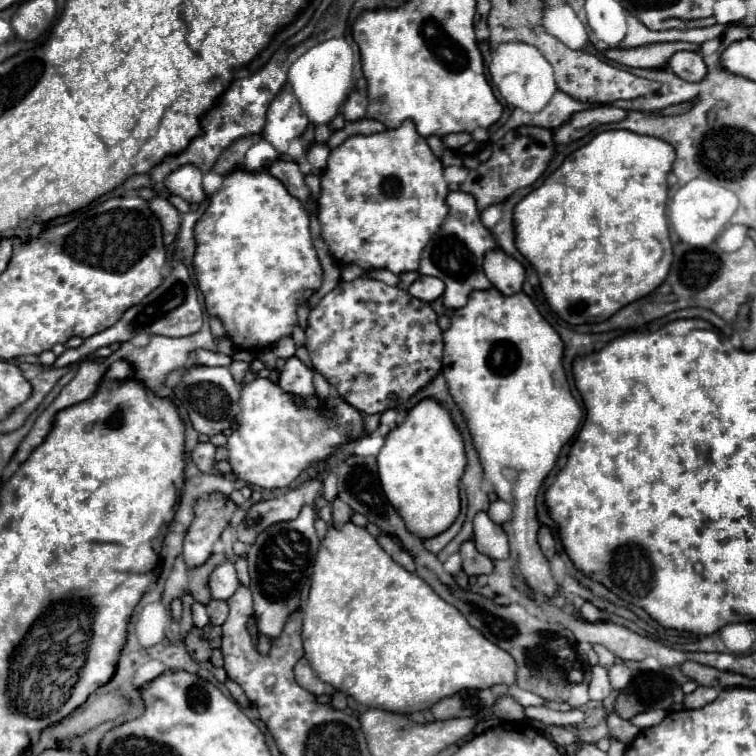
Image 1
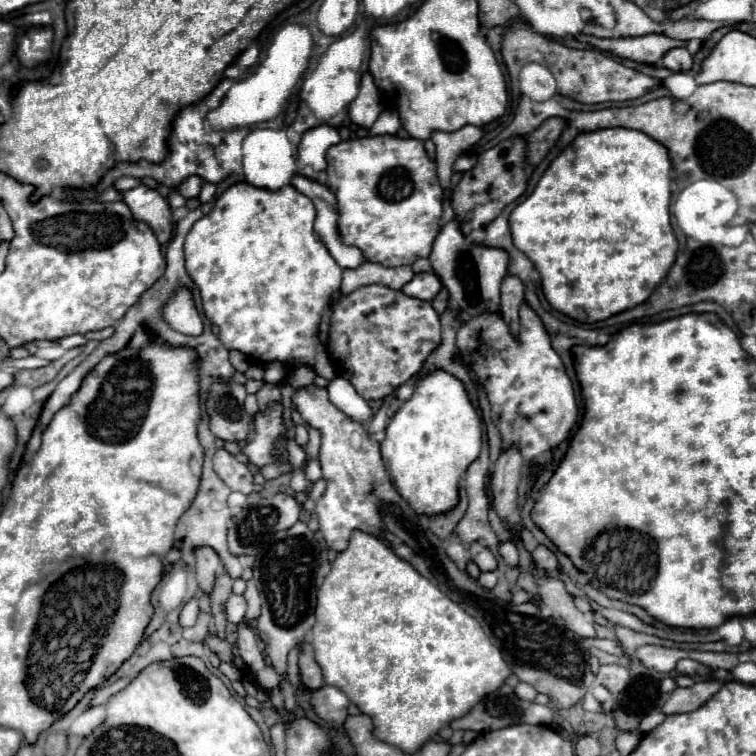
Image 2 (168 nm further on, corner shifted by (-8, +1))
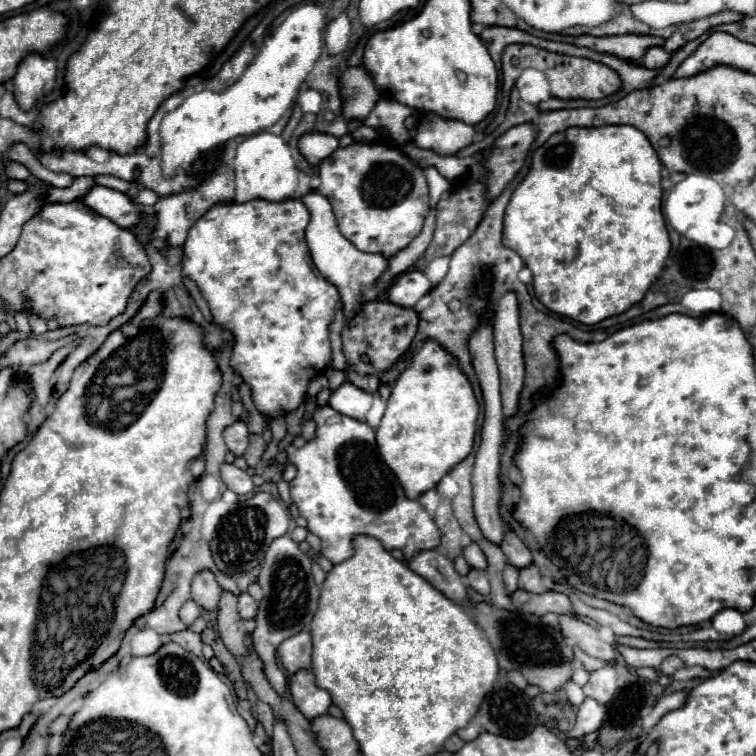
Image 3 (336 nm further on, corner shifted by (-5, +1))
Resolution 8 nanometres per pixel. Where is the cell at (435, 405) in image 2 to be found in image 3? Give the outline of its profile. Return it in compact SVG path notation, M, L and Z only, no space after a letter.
M428 340L414 356L410 368L406 368L400 378L396 380L390 400L386 404L384 418L376 428L376 442L382 460L386 466L396 474L402 490L408 498L418 498L428 490L434 490L438 482L456 466L460 464L470 452L476 434L476 420L478 420L478 402L474 398L472 386L468 378L458 368L454 356L450 356L444 348Z

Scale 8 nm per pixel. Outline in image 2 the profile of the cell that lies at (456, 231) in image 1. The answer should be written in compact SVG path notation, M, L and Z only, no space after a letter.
M451 220L447 226L441 228L429 260L437 276L441 278L443 286L447 286L451 298L463 312L467 312L469 316L499 312L499 288L501 280L507 276L507 260L509 260L505 250L469 244L459 230L459 222Z

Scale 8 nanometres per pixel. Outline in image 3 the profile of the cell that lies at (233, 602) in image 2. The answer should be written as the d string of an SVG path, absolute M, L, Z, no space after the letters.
M242 592L238 596L238 614L240 614L240 618L250 620L250 618L256 616L256 610L258 610L258 604L254 602L254 598L248 592Z

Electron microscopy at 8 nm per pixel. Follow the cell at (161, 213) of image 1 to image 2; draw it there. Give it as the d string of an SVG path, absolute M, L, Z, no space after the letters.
M137 186L133 190L121 192L121 200L129 206L135 220L141 220L153 228L153 234L161 244L169 242L173 234L173 218L167 200L153 188Z

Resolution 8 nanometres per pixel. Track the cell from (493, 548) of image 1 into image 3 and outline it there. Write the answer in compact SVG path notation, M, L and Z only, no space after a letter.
M506 566L504 568L504 582L506 582L506 586L508 586L508 592L514 592L518 586L518 568L514 568L514 566Z

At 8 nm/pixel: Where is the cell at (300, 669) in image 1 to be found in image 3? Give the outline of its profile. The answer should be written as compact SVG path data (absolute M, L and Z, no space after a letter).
M302 630L298 632L298 636L284 640L278 648L278 658L290 674L298 670L308 670L312 666L310 656L312 656L312 640L308 630Z

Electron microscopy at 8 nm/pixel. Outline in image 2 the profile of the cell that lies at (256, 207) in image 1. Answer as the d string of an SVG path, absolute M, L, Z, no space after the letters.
M239 182L239 184L233 184L231 188L227 188L215 200L213 212L209 212L201 220L197 220L197 224L193 224L189 236L185 238L185 268L187 268L187 274L191 276L191 280L195 282L195 286L199 288L205 316L213 324L219 326L219 330L221 330L219 332L219 340L225 344L227 350L239 350L249 360L261 362L261 364L281 362L281 364L287 364L287 366L293 366L293 368L295 366L309 366L309 368L315 366L321 314L329 306L331 296L339 290L339 286L341 286L341 272L343 270L331 258L331 254L327 252L323 242L313 234L313 222L315 222L315 206L313 206L313 202L307 196L303 196L301 192L297 192L293 186L285 186L285 188L277 190L277 192L271 192L271 190L265 190L265 188L255 188L255 186L247 184L247 182Z

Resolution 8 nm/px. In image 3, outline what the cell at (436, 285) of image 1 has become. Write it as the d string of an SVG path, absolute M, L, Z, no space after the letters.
M408 270L402 276L398 276L396 284L388 290L388 300L398 306L414 308L414 304L430 290L432 282L424 276L422 270Z

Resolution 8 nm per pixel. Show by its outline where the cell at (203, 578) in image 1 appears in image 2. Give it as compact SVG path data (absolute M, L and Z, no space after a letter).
M223 572L223 574L217 576L215 588L209 594L209 598L211 598L211 612L213 612L213 618L215 618L215 624L217 624L217 636L219 638L225 638L225 626L227 626L225 602L233 594L231 588L233 588L233 580L231 580L231 576L227 572Z

